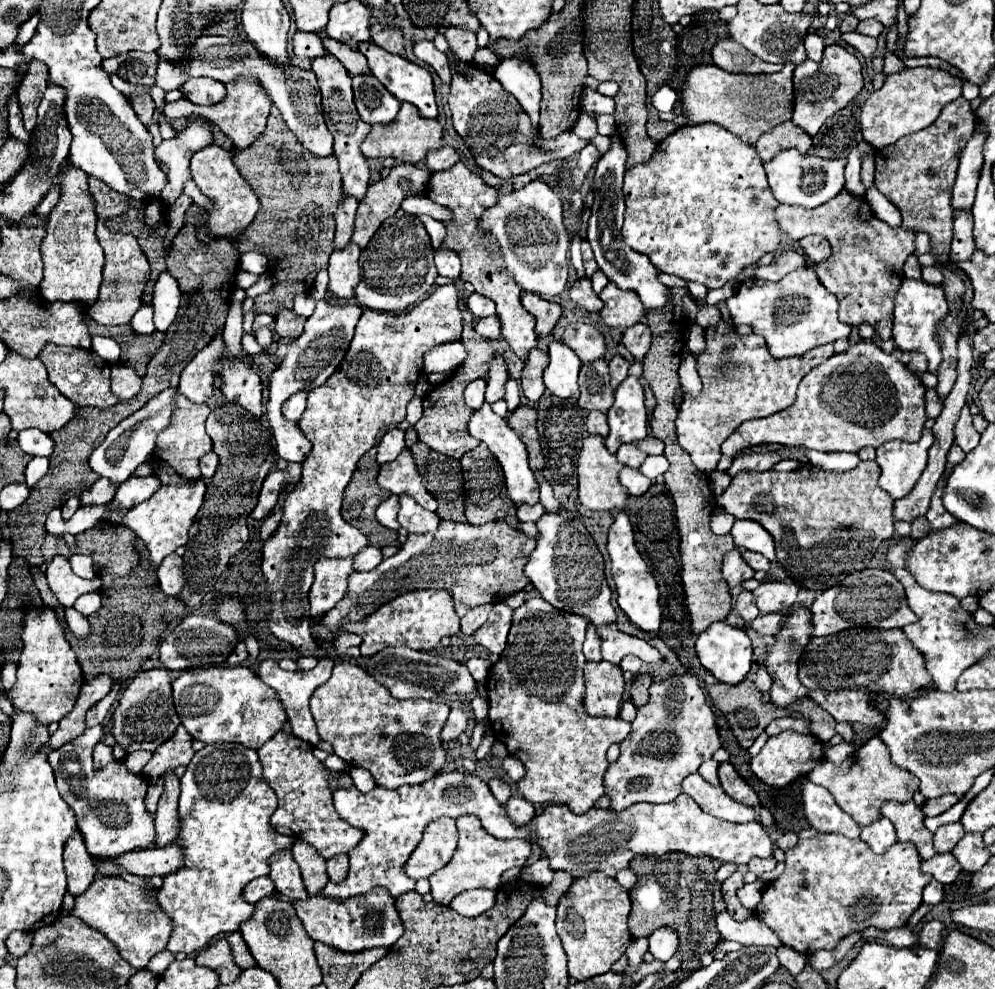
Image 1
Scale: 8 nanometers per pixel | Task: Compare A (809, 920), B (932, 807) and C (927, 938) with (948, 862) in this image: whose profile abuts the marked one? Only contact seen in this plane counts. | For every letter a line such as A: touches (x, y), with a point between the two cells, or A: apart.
A: touches (923, 871)
B: apart
C: apart

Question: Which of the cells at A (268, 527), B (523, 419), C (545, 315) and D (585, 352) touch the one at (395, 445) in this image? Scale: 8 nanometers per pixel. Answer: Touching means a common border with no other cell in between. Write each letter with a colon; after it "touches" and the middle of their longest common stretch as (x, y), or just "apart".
A: apart
B: apart
C: apart
D: apart

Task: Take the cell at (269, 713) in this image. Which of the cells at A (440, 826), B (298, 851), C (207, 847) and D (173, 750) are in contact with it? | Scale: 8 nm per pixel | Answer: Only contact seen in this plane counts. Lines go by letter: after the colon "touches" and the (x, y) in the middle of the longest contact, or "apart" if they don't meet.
A: apart
B: apart
C: touches (232, 742)
D: touches (187, 730)

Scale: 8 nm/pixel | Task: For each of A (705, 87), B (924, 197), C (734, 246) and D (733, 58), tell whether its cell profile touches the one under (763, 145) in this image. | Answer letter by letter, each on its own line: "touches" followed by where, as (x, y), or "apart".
A: touches (771, 129)
B: apart
C: touches (758, 154)
D: apart

